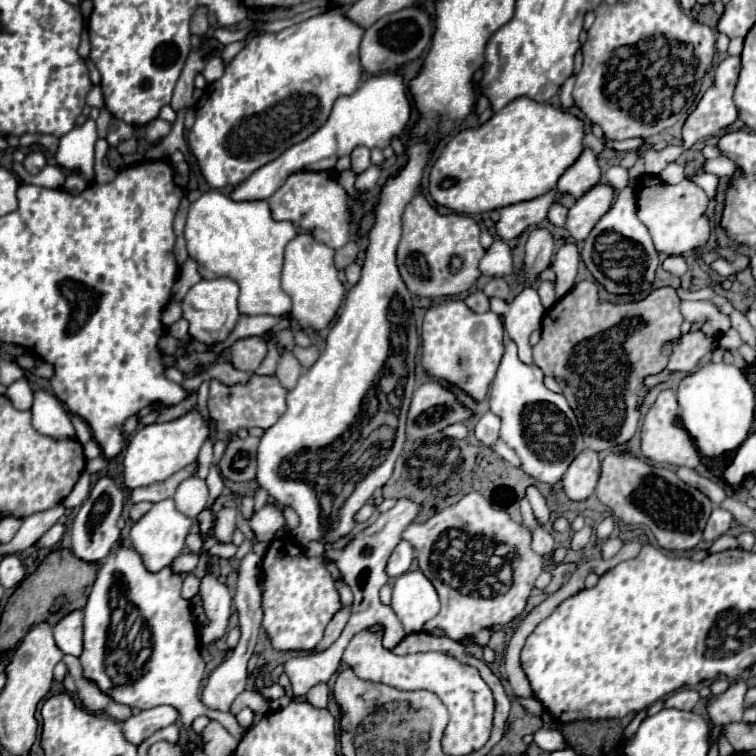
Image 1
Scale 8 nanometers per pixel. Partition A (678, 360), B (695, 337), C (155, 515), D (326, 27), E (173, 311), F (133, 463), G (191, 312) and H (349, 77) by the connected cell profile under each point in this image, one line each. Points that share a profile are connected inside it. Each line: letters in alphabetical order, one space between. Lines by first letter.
A B
C
D H
E
F
G

